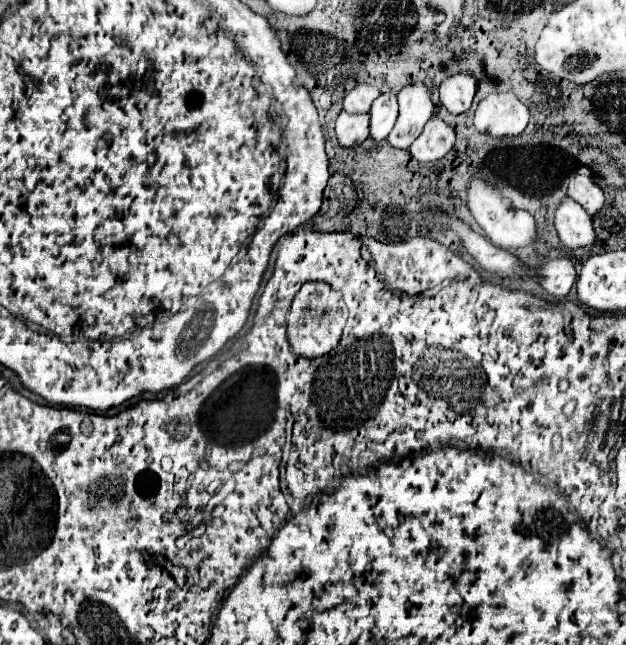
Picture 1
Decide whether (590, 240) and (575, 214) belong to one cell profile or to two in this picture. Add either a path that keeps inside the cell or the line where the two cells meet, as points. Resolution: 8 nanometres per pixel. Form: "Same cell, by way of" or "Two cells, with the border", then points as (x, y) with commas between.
Same cell, by way of (578, 227)

